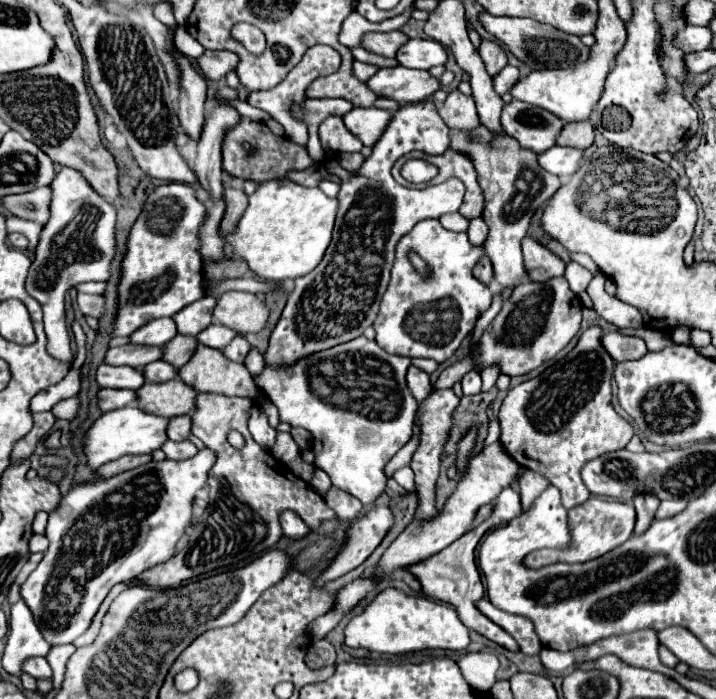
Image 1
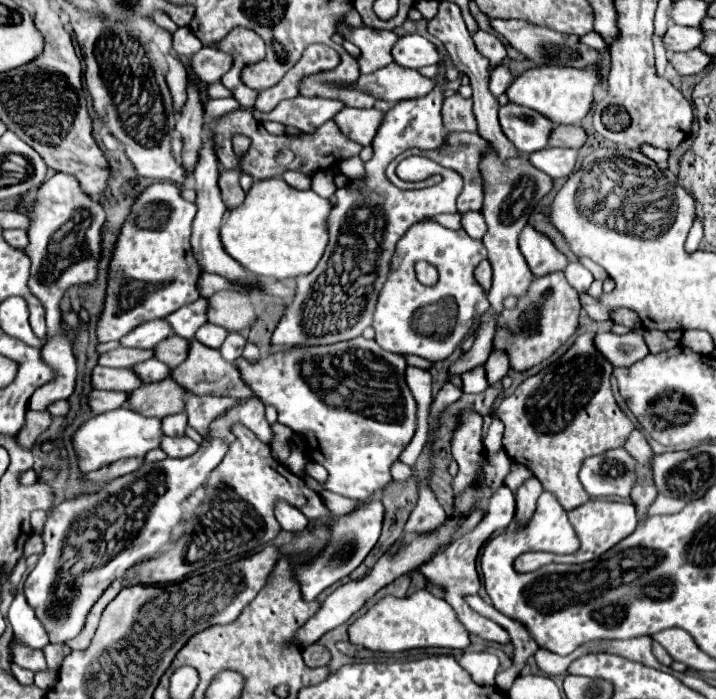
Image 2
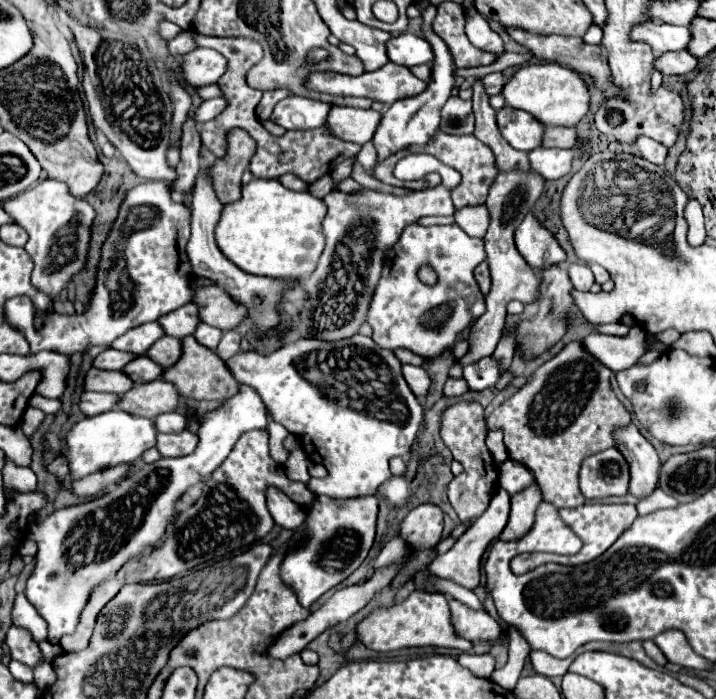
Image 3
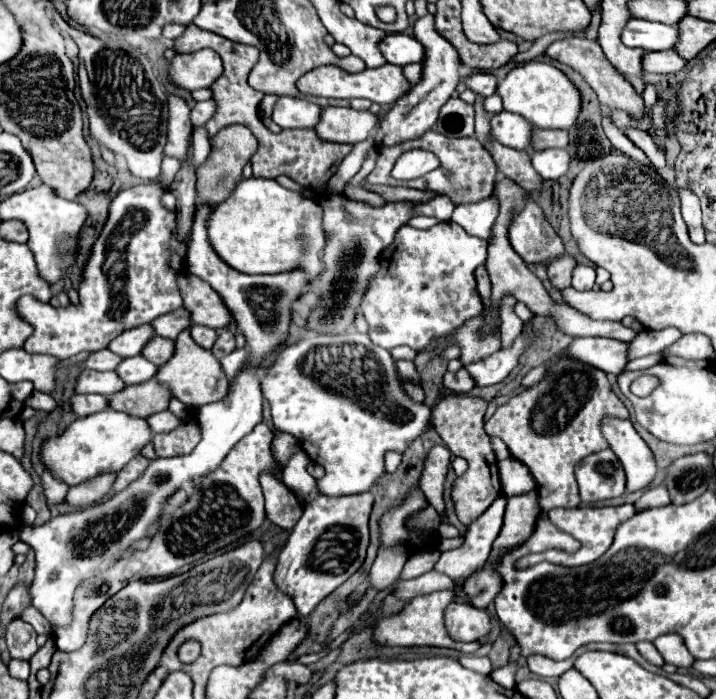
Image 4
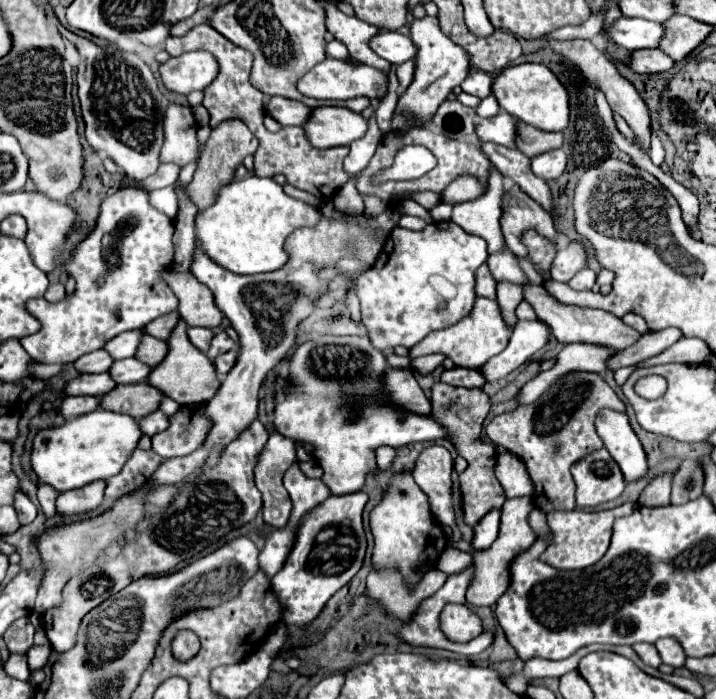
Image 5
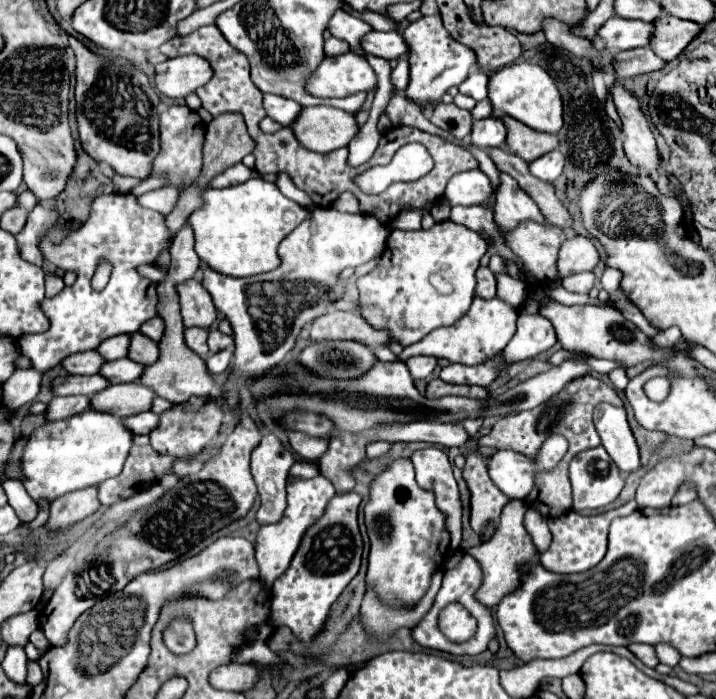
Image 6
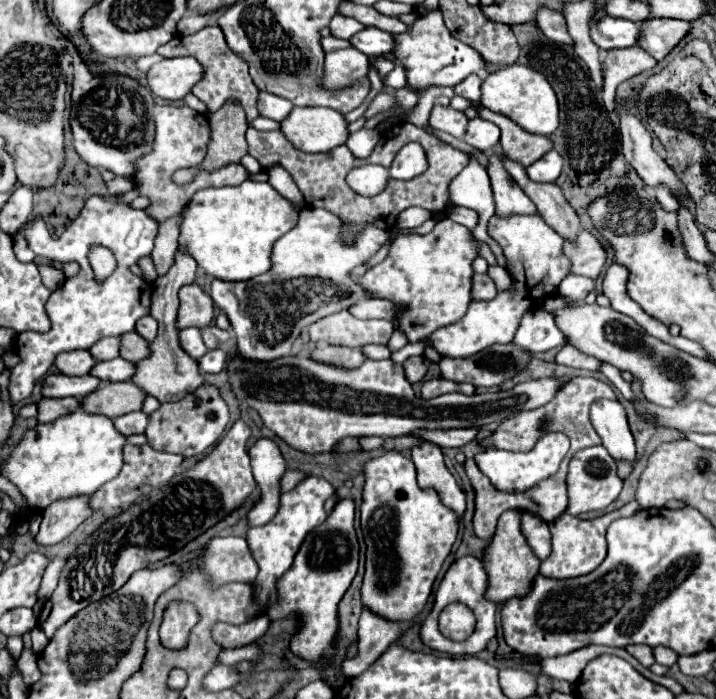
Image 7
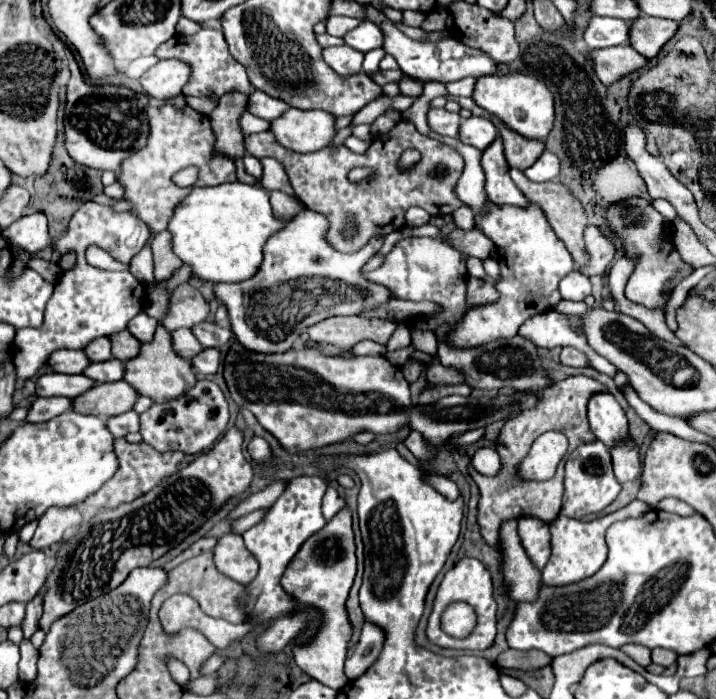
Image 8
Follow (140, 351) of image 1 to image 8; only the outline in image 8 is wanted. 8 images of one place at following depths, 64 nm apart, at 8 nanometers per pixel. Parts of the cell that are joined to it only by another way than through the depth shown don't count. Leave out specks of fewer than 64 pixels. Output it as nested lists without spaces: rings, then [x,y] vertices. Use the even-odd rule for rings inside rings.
[[[56,350],[52,358],[48,358],[48,366],[60,374],[82,374],[88,364],[90,362],[82,350]]]

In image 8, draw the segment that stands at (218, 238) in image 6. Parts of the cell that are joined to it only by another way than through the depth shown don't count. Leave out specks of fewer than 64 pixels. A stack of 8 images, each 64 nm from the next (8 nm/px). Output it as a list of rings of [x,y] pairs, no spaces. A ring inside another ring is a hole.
[[[218,184],[218,186],[196,186],[192,192],[180,200],[180,204],[174,208],[172,218],[168,220],[168,232],[172,236],[172,252],[192,268],[194,276],[198,276],[204,282],[242,282],[248,276],[256,274],[256,270],[262,264],[262,248],[266,240],[278,232],[284,224],[272,216],[272,208],[268,202],[268,190],[254,184]]]

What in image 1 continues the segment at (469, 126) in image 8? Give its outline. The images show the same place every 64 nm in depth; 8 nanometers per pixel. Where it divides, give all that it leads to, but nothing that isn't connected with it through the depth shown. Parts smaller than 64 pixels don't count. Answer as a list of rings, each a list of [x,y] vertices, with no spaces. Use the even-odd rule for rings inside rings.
[[[512,100],[502,108],[502,128],[508,136],[518,140],[522,148],[536,154],[554,146],[554,140],[564,122],[548,110],[534,108],[520,100]]]

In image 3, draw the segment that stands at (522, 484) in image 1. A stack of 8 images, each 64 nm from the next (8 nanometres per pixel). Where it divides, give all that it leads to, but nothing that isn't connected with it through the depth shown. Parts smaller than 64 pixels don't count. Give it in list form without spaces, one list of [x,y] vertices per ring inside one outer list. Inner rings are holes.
[[[538,484],[528,486],[526,490],[518,492],[512,496],[510,504],[510,518],[506,528],[500,534],[500,540],[504,542],[512,542],[512,540],[520,540],[522,536],[526,536],[526,532],[532,528],[534,524],[534,516],[536,516],[536,508],[542,502],[542,494]]]

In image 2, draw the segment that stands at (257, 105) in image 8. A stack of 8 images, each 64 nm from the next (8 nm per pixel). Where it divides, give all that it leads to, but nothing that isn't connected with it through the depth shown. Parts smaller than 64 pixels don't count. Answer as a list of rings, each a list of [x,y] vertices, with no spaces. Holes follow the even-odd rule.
[[[296,96],[292,100],[282,100],[270,113],[261,113],[253,108],[252,114],[258,122],[280,122],[283,125],[294,126],[300,132],[314,132],[336,112],[340,112],[340,108],[344,108],[344,104],[338,100]]]

